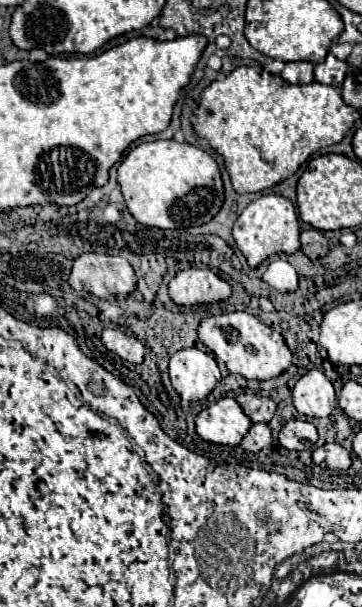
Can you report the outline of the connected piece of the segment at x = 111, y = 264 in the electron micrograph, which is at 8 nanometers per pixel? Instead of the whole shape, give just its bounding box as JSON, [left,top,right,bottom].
[68,253,136,299]

